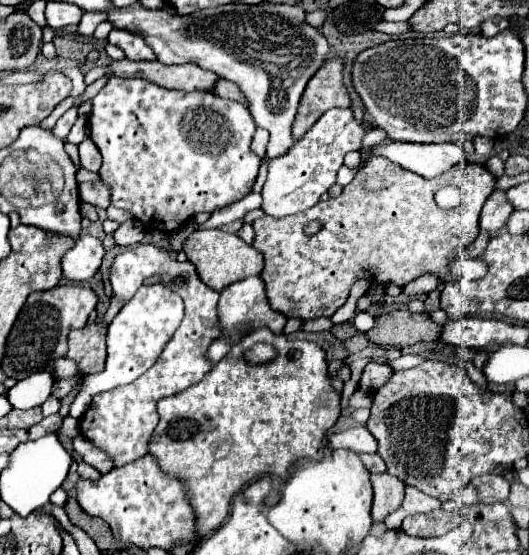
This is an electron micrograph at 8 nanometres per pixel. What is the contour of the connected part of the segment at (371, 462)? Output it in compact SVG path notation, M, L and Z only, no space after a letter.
M362 454L360 458L362 458L362 462L364 462L364 466L366 466L366 470L370 474L386 472L386 464L384 464L384 460L378 454Z

